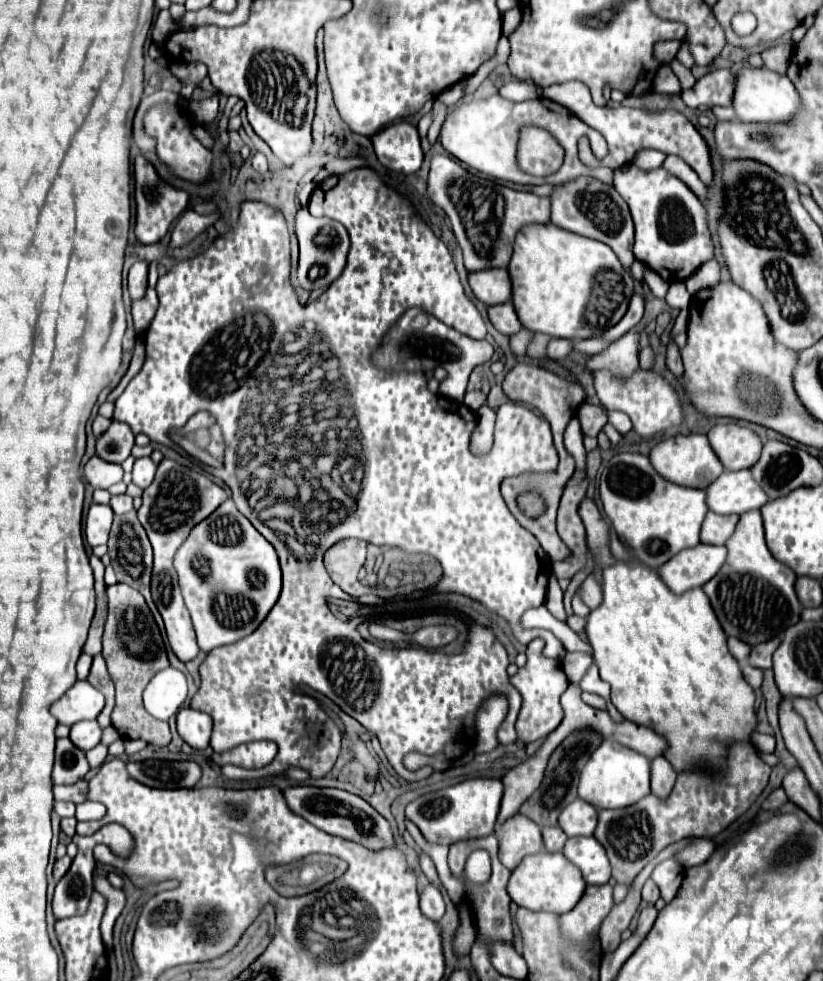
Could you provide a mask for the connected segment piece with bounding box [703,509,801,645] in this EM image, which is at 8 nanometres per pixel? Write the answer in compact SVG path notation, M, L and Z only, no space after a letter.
M759 509L747 511L739 517L739 525L727 539L725 547L727 561L719 573L703 585L723 631L749 645L763 643L771 637L783 637L785 629L795 625L801 615L801 603L795 595L797 577L769 553Z

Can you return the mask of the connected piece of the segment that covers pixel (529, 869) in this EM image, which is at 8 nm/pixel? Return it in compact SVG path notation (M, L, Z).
M537 853L537 855L527 855L517 869L511 873L509 885L507 885L509 897L525 909L531 911L549 911L549 913L567 913L571 911L577 901L583 897L585 891L585 881L579 873L579 869L575 869L575 865L571 865L571 861L567 861L563 857L563 853Z

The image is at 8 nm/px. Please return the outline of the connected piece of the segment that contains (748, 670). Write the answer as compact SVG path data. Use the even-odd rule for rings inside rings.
M745 665L745 667L743 667L743 677L745 677L745 681L747 681L753 689L759 689L761 683L763 683L763 671L761 671L761 669L755 669L755 667L751 667L751 665Z

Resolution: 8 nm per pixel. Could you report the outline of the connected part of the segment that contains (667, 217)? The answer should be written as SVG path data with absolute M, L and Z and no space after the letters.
M625 165L615 171L615 189L627 201L635 223L635 257L667 283L685 281L705 261L713 259L715 245L711 241L707 211L695 193L663 167L653 171Z

